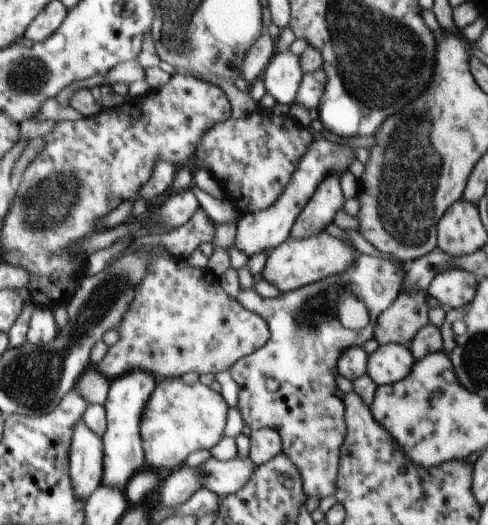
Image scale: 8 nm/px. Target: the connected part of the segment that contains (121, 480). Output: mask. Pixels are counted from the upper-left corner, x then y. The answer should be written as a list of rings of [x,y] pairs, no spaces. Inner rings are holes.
[[[135,369],[111,380],[105,404],[107,428],[102,439],[104,446],[102,484],[106,487],[113,487],[125,492],[124,488],[129,479],[146,467],[140,422],[143,409],[156,387],[157,381],[154,374],[145,369]]]

